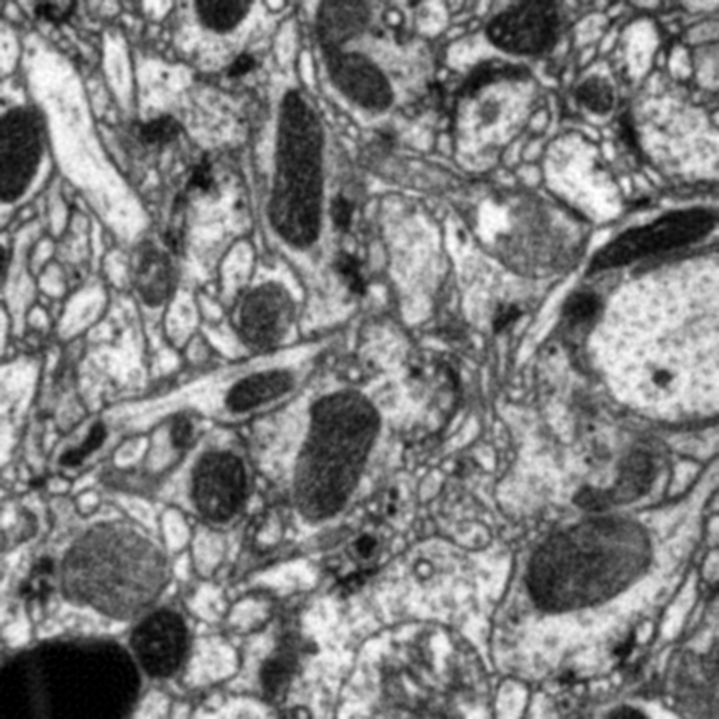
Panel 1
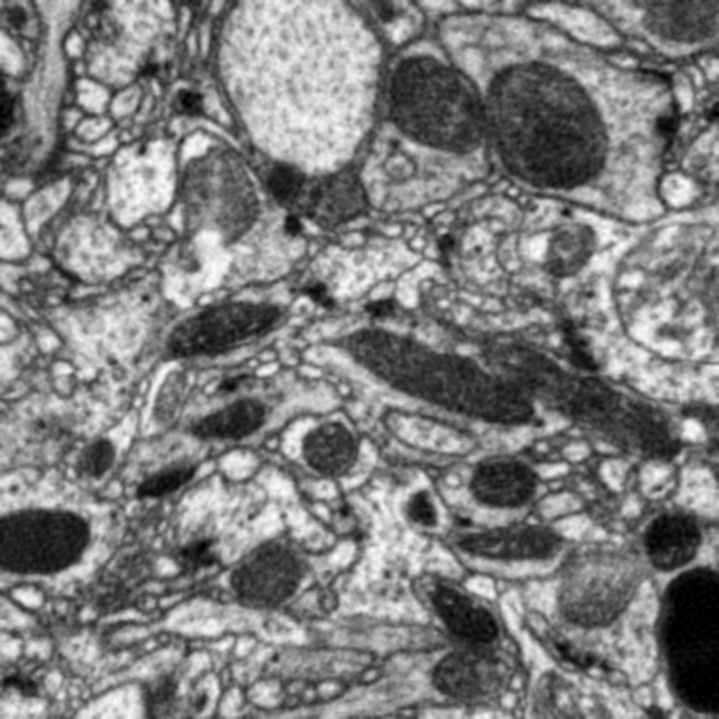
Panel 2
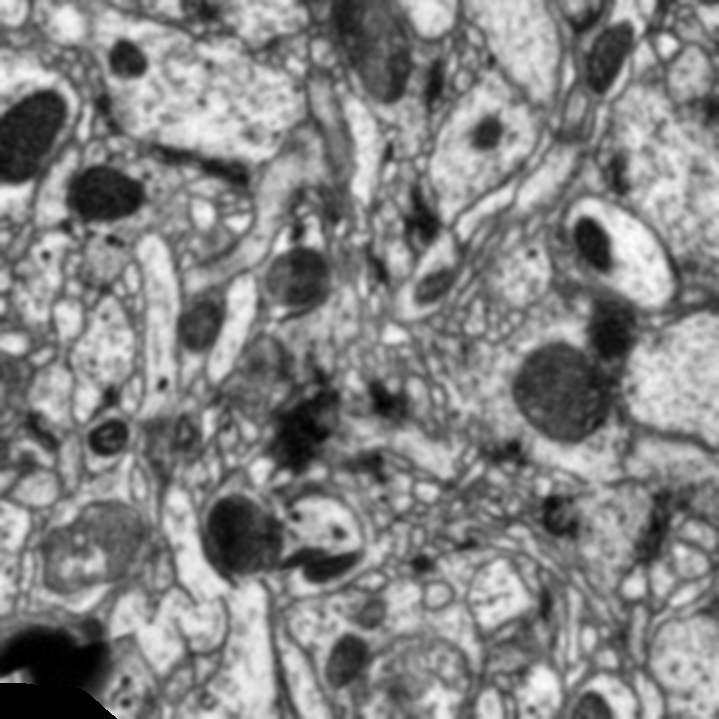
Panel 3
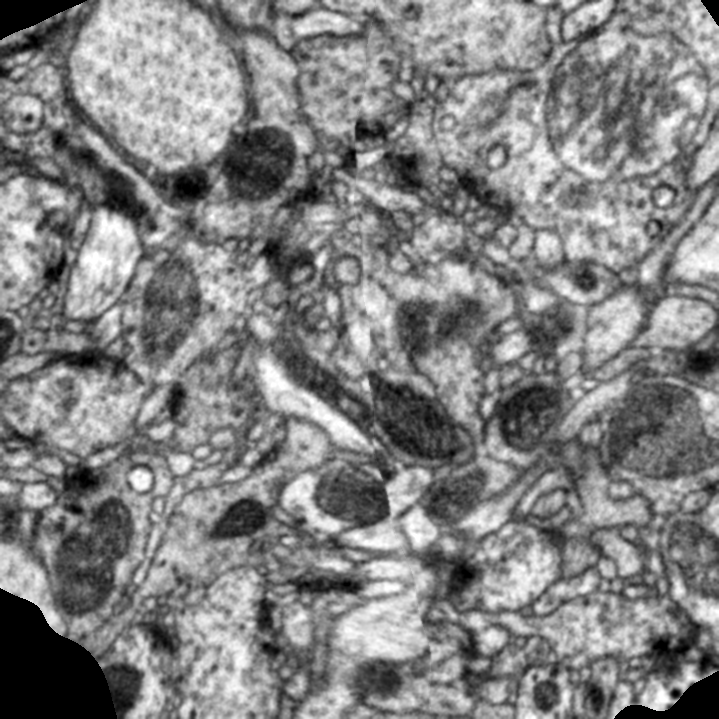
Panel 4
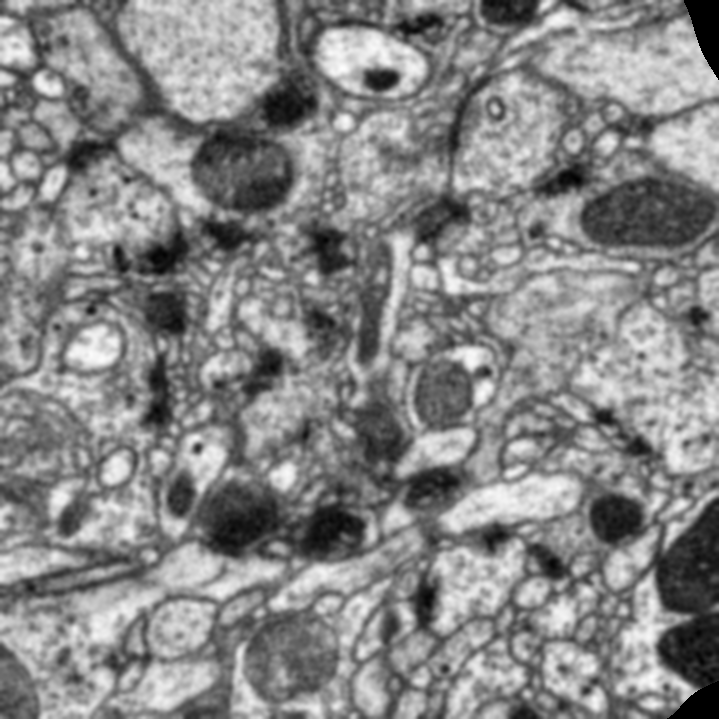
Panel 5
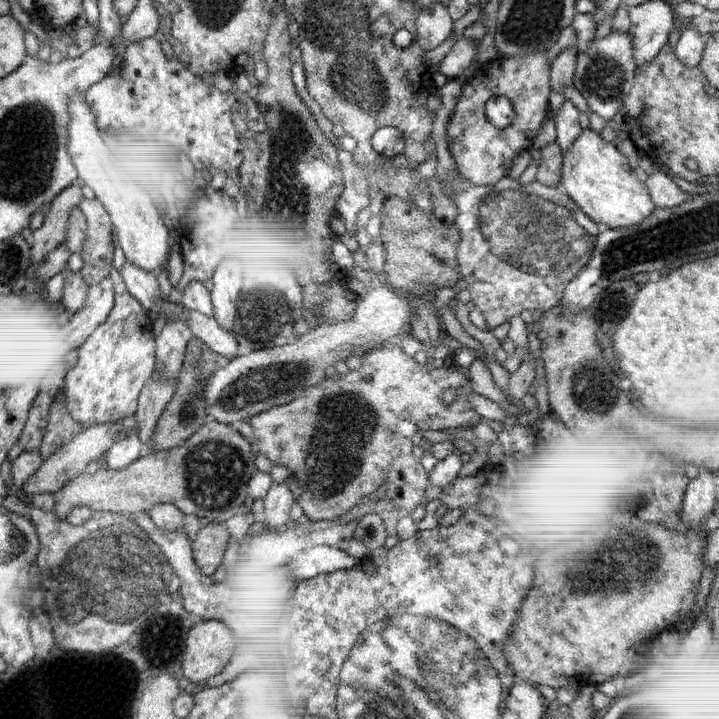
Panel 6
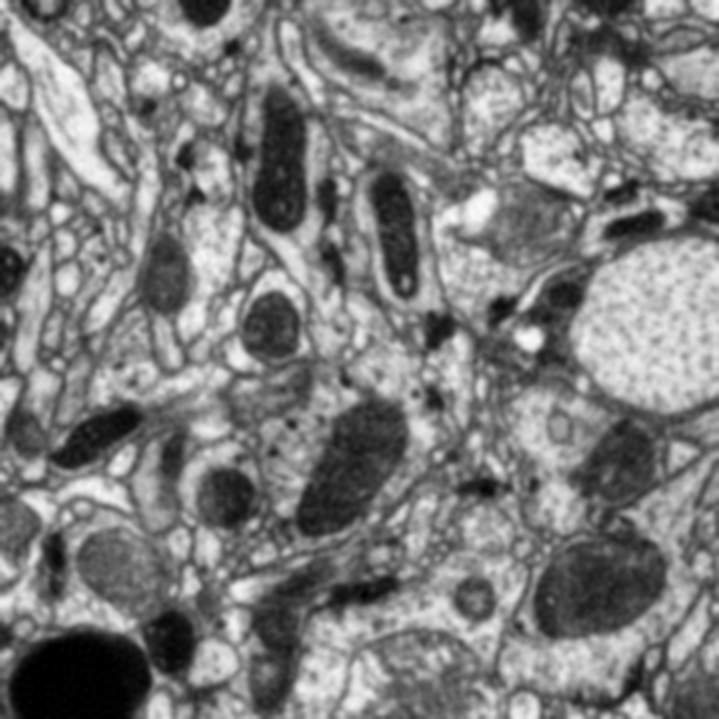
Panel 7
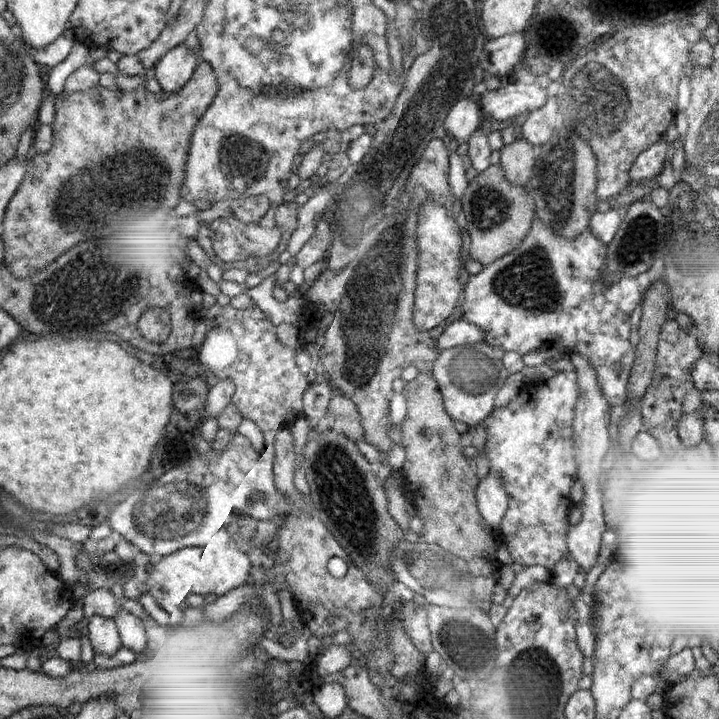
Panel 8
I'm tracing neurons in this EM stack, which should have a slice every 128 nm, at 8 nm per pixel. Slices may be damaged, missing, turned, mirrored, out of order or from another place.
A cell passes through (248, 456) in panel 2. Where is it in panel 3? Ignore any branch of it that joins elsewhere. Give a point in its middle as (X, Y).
(240, 314)

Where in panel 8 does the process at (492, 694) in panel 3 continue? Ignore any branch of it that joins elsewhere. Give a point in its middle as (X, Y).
(172, 69)

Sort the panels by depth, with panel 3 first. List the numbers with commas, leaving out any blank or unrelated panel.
3, 5, 4, 6, 1, 7, 2, 8

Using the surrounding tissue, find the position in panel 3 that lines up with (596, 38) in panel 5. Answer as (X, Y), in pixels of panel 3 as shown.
(535, 9)

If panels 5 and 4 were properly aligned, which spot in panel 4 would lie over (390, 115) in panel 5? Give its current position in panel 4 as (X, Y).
(141, 284)

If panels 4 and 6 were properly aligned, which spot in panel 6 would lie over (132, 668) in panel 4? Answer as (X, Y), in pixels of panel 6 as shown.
(228, 12)

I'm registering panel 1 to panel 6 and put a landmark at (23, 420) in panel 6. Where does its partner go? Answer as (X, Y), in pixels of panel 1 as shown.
(33, 409)

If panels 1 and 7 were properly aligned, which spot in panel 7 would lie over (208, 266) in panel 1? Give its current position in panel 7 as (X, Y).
(221, 270)

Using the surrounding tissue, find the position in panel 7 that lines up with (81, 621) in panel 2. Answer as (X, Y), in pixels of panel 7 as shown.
(128, 44)

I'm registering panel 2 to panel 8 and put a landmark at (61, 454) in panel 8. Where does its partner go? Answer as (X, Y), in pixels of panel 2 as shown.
(267, 79)

